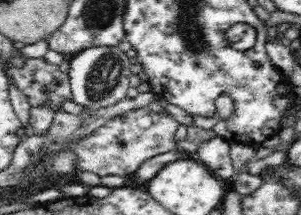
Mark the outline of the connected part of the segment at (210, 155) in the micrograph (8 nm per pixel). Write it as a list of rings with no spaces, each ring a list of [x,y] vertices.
[[[217,136],[214,139],[203,141],[197,151],[198,157],[196,159],[204,163],[222,181],[230,179],[235,171],[233,161],[229,156],[229,146],[229,143]]]

